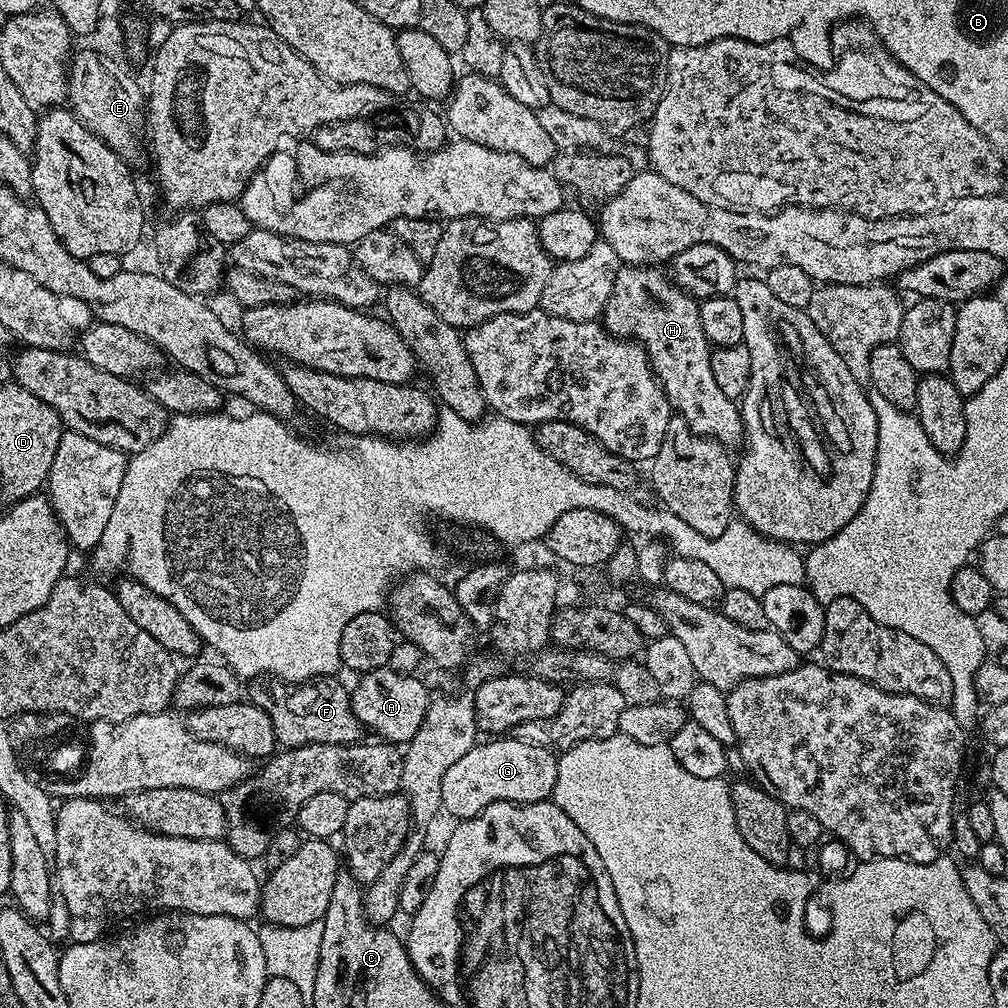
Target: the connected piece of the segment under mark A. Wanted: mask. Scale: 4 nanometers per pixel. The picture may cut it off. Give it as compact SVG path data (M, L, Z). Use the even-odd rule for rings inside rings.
M395 667L375 668L359 677L360 685L351 689L352 709L365 725L377 732L379 739L397 746L414 738L428 713L430 695L420 676L401 672Z

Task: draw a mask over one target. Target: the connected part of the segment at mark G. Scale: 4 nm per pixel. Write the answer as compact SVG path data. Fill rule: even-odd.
M504 738L489 739L492 740L489 744L477 743L465 756L458 758L458 762L454 762L446 773L442 786L444 808L452 811L456 818L468 820L499 800L528 804L551 797L552 787L556 785L558 763L553 749L534 746L515 738L500 739Z

